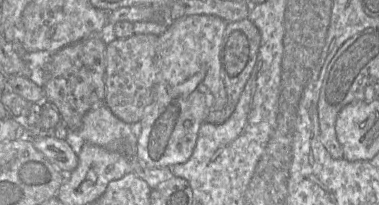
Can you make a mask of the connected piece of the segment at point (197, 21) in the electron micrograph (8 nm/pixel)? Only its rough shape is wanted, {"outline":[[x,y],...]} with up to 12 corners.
{"outline":[[176,19],[158,37],[138,126],[149,168],[189,160],[227,93],[227,22]]}

